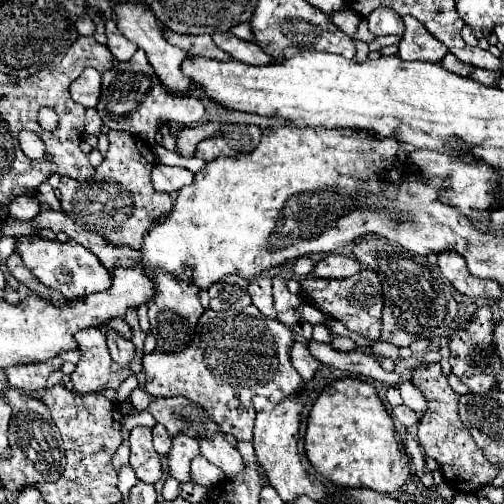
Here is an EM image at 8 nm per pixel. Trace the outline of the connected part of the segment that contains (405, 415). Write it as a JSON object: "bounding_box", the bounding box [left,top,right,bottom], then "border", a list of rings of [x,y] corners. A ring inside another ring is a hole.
{"bounding_box":[393,405,419,427],"border":[[[405,405],[395,407],[395,409],[393,409],[393,417],[395,417],[403,427],[415,427],[415,425],[419,423],[419,415],[417,415],[413,409],[405,407]]]}

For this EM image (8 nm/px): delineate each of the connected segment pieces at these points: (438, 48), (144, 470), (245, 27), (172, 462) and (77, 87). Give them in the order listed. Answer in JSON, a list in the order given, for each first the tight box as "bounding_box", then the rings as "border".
[{"bounding_box":[399,17,449,63],"border":[[[403,17],[405,33],[399,41],[399,57],[403,61],[429,61],[439,63],[449,49],[437,41],[417,19]]]},{"bounding_box":[129,427,163,483],"border":[[[135,427],[129,437],[131,445],[131,467],[139,481],[143,483],[159,483],[163,479],[163,457],[157,455],[151,443],[149,427]]]},{"bounding_box":[231,23,255,41],"border":[[[239,23],[237,27],[233,27],[233,29],[231,29],[231,33],[233,33],[235,37],[243,39],[243,41],[255,41],[253,31],[251,31],[251,25],[249,25],[249,23]]]},{"bounding_box":[167,435,201,483],"border":[[[187,435],[173,437],[173,447],[167,455],[171,477],[181,483],[191,483],[191,461],[201,455],[199,441]]]},{"bounding_box":[71,69,101,107],"border":[[[85,69],[71,85],[71,99],[83,107],[97,107],[101,95],[101,75],[95,69]]]}]

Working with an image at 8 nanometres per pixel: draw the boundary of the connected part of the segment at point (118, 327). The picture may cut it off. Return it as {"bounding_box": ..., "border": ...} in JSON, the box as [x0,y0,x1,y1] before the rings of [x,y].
{"bounding_box":[107,319,131,339],"border":[[[111,319],[111,321],[107,323],[107,329],[115,331],[115,333],[121,335],[123,339],[131,339],[131,329],[129,329],[129,325],[127,325],[123,319]]]}

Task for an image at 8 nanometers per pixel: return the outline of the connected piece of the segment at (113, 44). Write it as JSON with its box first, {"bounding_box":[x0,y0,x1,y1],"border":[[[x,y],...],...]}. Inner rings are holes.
{"bounding_box":[105,19,137,61],"border":[[[109,19],[105,35],[107,35],[107,47],[109,47],[109,51],[113,53],[113,57],[117,61],[129,61],[133,57],[133,53],[137,51],[137,47],[129,39],[125,39],[121,35],[121,31],[117,29],[117,25],[115,25],[113,19]]]}

